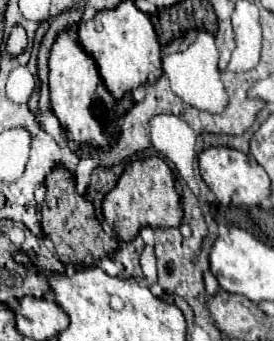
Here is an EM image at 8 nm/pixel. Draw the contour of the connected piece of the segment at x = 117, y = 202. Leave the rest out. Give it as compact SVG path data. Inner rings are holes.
M157 156L129 162L123 174L119 176L115 188L109 194L105 194L103 218L109 224L109 228L125 242L133 240L143 226L151 226L151 228L179 226L183 218L183 206L175 190L173 172L167 166L167 162Z

